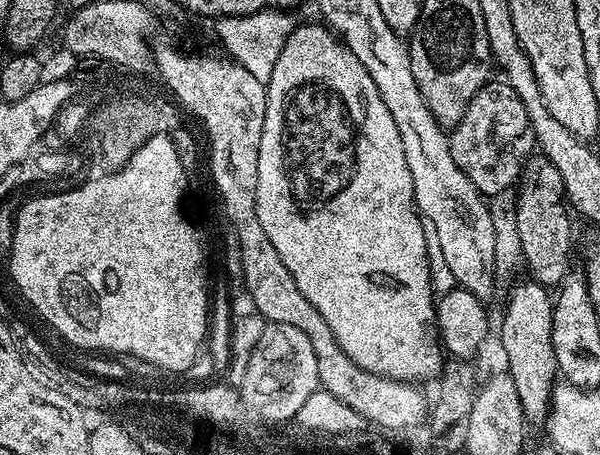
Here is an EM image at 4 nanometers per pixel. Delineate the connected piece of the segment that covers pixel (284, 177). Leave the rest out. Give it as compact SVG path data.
M307 23L304 27L297 28L292 35L286 36L281 53L273 65L271 82L266 84L265 125L261 129L261 149L257 157L257 221L261 221L265 237L273 241L277 257L285 261L285 269L293 273L293 281L297 281L297 289L301 289L305 301L309 301L313 309L317 309L317 313L325 317L325 325L329 325L337 345L362 371L379 375L382 379L398 379L400 383L418 384L419 379L434 380L443 369L445 352L435 325L436 300L431 288L430 261L427 259L423 232L424 220L414 204L413 177L410 176L409 164L405 161L401 136L365 65L361 65L361 61L353 57L340 36L316 23Z

